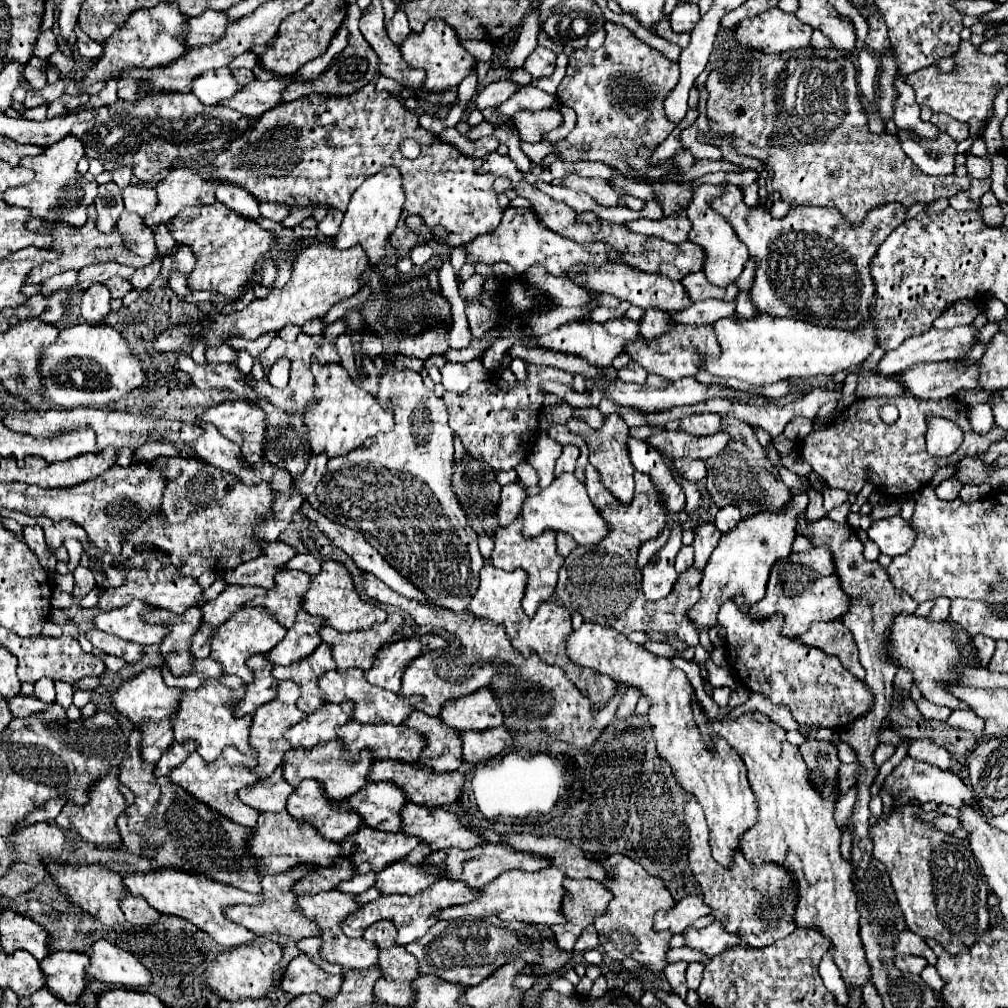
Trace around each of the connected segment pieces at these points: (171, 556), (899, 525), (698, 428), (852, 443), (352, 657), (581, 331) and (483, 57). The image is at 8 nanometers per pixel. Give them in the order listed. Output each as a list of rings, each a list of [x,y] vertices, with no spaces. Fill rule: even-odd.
[[[159,457],[157,463],[163,465],[167,477],[167,493],[163,495],[163,517],[147,521],[147,525],[143,525],[143,529],[139,529],[135,537],[127,537],[127,545],[123,545],[123,553],[119,557],[111,557],[109,553],[95,549],[95,545],[89,547],[89,561],[91,561],[89,569],[95,573],[95,581],[101,589],[121,587],[131,569],[143,569],[153,559],[157,559],[161,565],[175,565],[183,575],[199,577],[205,571],[221,571],[221,567],[233,569],[243,561],[257,559],[263,553],[259,539],[255,537],[255,527],[263,525],[275,515],[273,513],[275,491],[271,483],[245,485],[233,473],[227,473],[201,459]]]
[[[893,515],[889,519],[875,521],[867,535],[871,541],[875,541],[881,549],[881,553],[895,557],[901,553],[907,553],[915,541],[915,529],[911,527],[911,521],[903,519],[901,515]]]
[[[715,413],[689,415],[681,419],[681,429],[691,435],[715,435],[721,431],[721,417]]]
[[[903,385],[903,395],[897,397],[871,397],[871,399],[857,399],[851,407],[837,413],[837,417],[821,431],[811,431],[807,439],[799,445],[799,455],[813,467],[817,475],[821,475],[827,487],[845,489],[849,493],[859,493],[867,471],[871,481],[885,493],[885,495],[913,495],[915,491],[923,489],[935,475],[939,467],[947,467],[965,455],[971,453],[985,453],[991,443],[1005,439],[1007,429],[995,425],[989,433],[981,435],[975,433],[969,425],[969,405],[959,397],[947,399],[919,399],[915,397],[907,385]],[[887,403],[893,403],[899,409],[899,419],[893,425],[887,425],[879,417],[879,409]],[[939,415],[945,419],[955,421],[963,431],[963,443],[959,449],[949,457],[933,457],[925,449],[925,433],[927,433],[927,417]]]
[[[389,621],[373,625],[371,629],[341,633],[333,627],[323,627],[323,641],[333,647],[333,657],[337,661],[339,671],[347,671],[351,667],[361,667],[369,671],[375,663],[375,657],[381,647],[389,645],[391,639],[397,637],[401,623]]]
[[[619,317],[619,319],[609,319],[605,323],[595,323],[595,321],[573,321],[573,323],[565,323],[561,327],[557,327],[553,333],[547,335],[539,335],[539,345],[545,349],[555,349],[555,351],[563,351],[569,355],[579,355],[583,359],[587,359],[591,365],[595,367],[609,367],[613,363],[613,359],[625,349],[625,345],[629,341],[637,341],[639,335],[639,321],[627,319],[627,317]]]
[[[473,39],[473,41],[461,41],[461,43],[473,49],[473,57],[477,61],[481,61],[481,63],[491,63],[493,61],[493,45],[491,43],[477,41],[477,39]]]

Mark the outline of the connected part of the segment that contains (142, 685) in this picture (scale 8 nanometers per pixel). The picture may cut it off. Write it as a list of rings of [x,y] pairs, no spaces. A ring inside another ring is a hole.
[[[145,669],[135,679],[123,683],[113,695],[113,705],[117,711],[125,713],[135,725],[143,727],[143,759],[157,763],[163,755],[163,749],[169,749],[175,743],[175,731],[171,725],[171,717],[179,711],[179,703],[183,697],[183,689],[169,687],[163,681],[161,669]]]

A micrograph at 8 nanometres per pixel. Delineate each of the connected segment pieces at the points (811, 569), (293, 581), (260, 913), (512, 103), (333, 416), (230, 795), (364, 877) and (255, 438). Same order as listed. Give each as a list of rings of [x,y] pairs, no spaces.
[[[821,545],[821,547],[811,547],[809,551],[803,553],[791,553],[773,565],[767,581],[767,593],[761,601],[753,605],[751,617],[761,619],[779,613],[785,617],[783,635],[797,637],[803,635],[811,627],[811,623],[817,621],[827,623],[833,619],[841,619],[847,613],[849,605],[851,597],[841,587],[833,553],[827,545]]]
[[[287,569],[283,573],[279,573],[279,577],[275,577],[277,585],[273,589],[269,589],[265,595],[257,597],[257,601],[249,601],[247,607],[251,605],[263,605],[267,609],[271,609],[279,621],[289,629],[295,623],[295,615],[297,611],[301,611],[303,607],[303,597],[307,593],[307,589],[311,587],[311,575],[305,571],[295,571],[295,569]]]
[[[297,865],[293,871],[289,873],[279,873],[279,875],[265,875],[263,879],[263,893],[265,893],[265,901],[249,907],[249,905],[233,905],[227,909],[227,917],[247,929],[251,929],[257,935],[265,935],[265,933],[279,933],[285,937],[293,937],[293,939],[303,939],[303,937],[321,937],[321,927],[317,923],[313,923],[301,909],[297,909],[297,895],[293,893],[293,887],[299,879],[303,879],[307,873],[315,873],[317,867],[315,865]]]
[[[525,85],[521,91],[517,91],[511,99],[507,99],[499,111],[505,115],[515,115],[519,111],[537,111],[547,107],[559,107],[559,99],[555,95],[549,95],[533,85]]]
[[[311,363],[311,371],[315,377],[315,397],[317,403],[305,411],[303,421],[307,425],[307,435],[309,435],[309,445],[313,453],[321,453],[327,451],[329,457],[339,457],[345,455],[349,451],[353,451],[355,447],[359,447],[367,437],[379,433],[379,431],[387,431],[393,429],[393,411],[389,409],[391,403],[387,401],[387,407],[383,407],[383,403],[363,391],[353,379],[351,375],[345,371],[345,367],[341,363]]]
[[[191,753],[191,757],[171,773],[171,781],[179,783],[185,791],[195,795],[199,801],[213,805],[213,809],[217,809],[225,817],[231,817],[231,821],[235,821],[239,825],[247,825],[247,827],[257,825],[259,809],[251,809],[249,805],[245,805],[239,799],[241,789],[251,787],[257,781],[261,781],[261,777],[255,773],[255,765],[249,765],[247,761],[233,763],[233,759],[229,759],[229,757],[219,757],[219,761],[207,763],[207,761],[203,761],[203,757],[199,753]]]
[[[375,871],[359,873],[359,875],[355,875],[351,881],[343,881],[343,885],[341,885],[339,889],[341,889],[343,893],[363,893],[363,891],[367,891],[369,887],[375,885],[375,877],[377,877]]]
[[[225,401],[207,409],[201,419],[211,421],[225,437],[237,441],[247,463],[257,465],[263,461],[267,415],[261,407],[247,401]]]

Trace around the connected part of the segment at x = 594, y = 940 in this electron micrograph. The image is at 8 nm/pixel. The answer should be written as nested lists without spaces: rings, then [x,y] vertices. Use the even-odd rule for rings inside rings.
[[[589,925],[575,943],[575,953],[587,951],[587,949],[599,949],[599,933],[597,933],[595,925]]]

